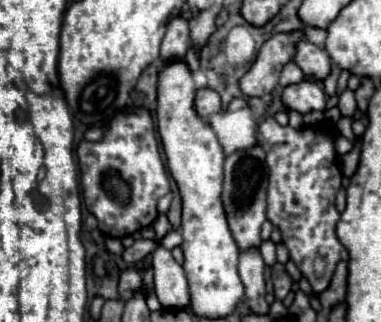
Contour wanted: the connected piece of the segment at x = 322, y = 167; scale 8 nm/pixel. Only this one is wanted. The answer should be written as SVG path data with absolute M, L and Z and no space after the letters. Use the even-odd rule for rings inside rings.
M267 117L259 125L257 141L261 145L271 145L267 149L267 219L281 231L283 245L289 249L291 261L299 267L303 277L307 277L313 291L321 293L329 287L337 263L349 257L347 249L335 235L335 223L339 221L339 213L335 209L335 195L343 179L337 163L335 137L329 135L329 131L315 127L283 127L273 117ZM317 257L325 261L323 279L315 279L313 275L313 263Z

